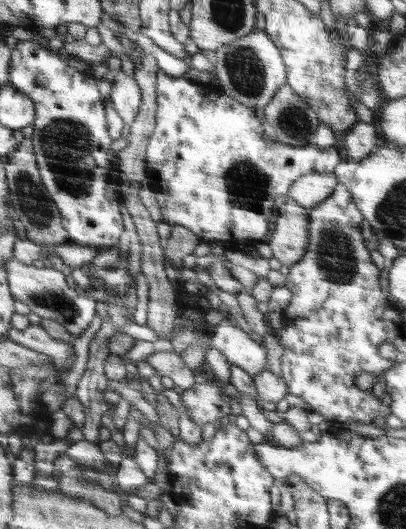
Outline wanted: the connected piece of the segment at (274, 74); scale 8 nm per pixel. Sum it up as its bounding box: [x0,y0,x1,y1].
[212,25,287,118]

